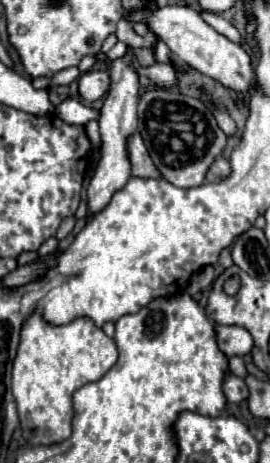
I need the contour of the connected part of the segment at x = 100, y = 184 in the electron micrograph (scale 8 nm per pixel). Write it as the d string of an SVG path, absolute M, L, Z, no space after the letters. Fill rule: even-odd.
M128 48L128 52L122 58L112 60L112 66L110 66L112 86L110 86L110 92L106 94L106 100L98 118L100 134L102 134L100 162L88 184L88 210L92 214L98 212L98 208L102 208L102 204L106 204L106 200L110 200L110 196L118 188L122 188L126 180L130 178L130 162L126 160L126 136L130 136L130 132L136 132L136 106L138 106L138 88L140 88L138 72L132 68L134 58L136 56L132 48Z

